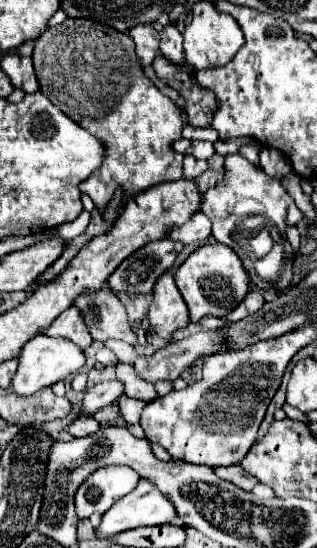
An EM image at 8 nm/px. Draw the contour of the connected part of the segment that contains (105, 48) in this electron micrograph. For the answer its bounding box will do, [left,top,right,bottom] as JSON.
[33,18,183,210]

